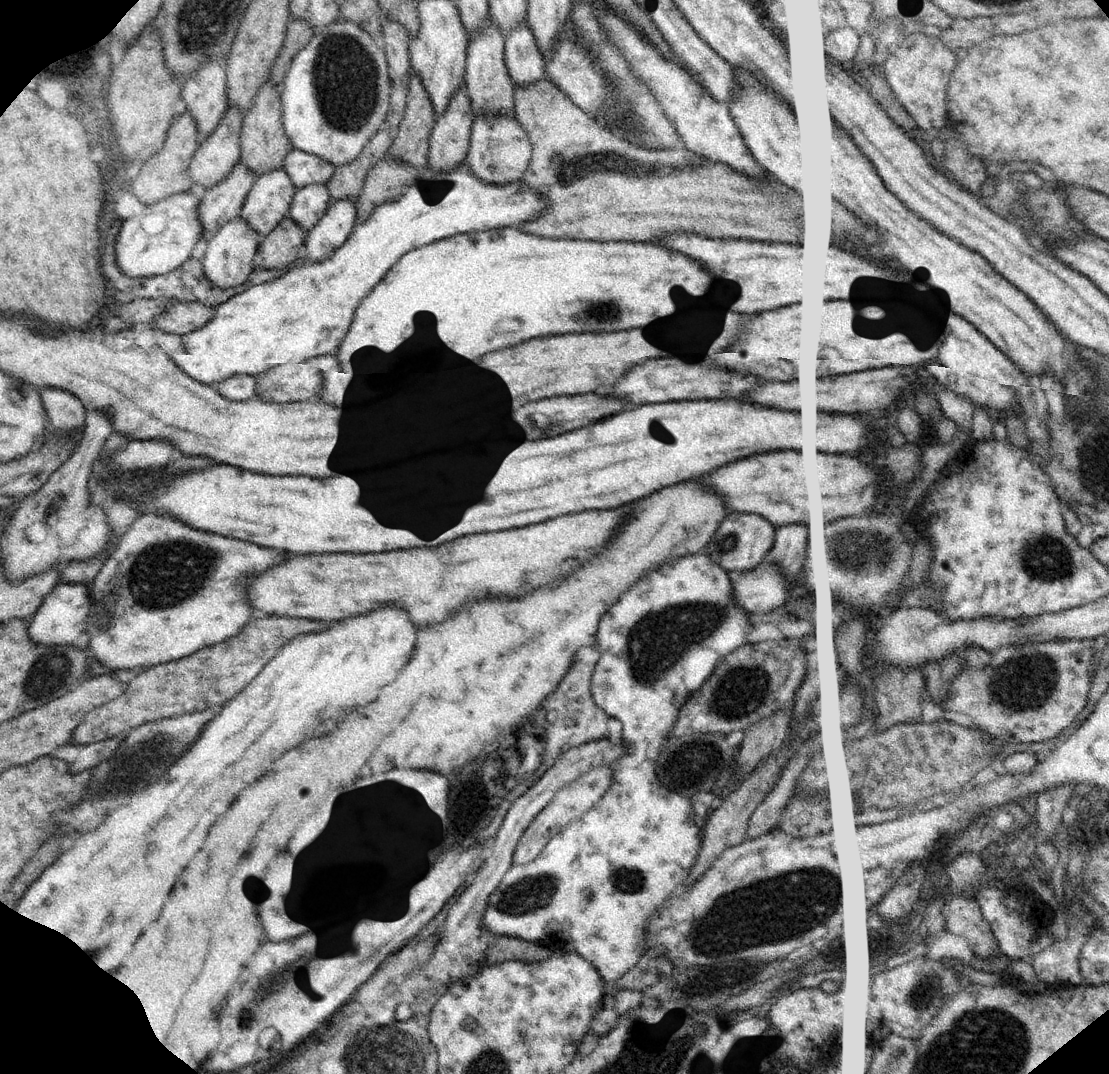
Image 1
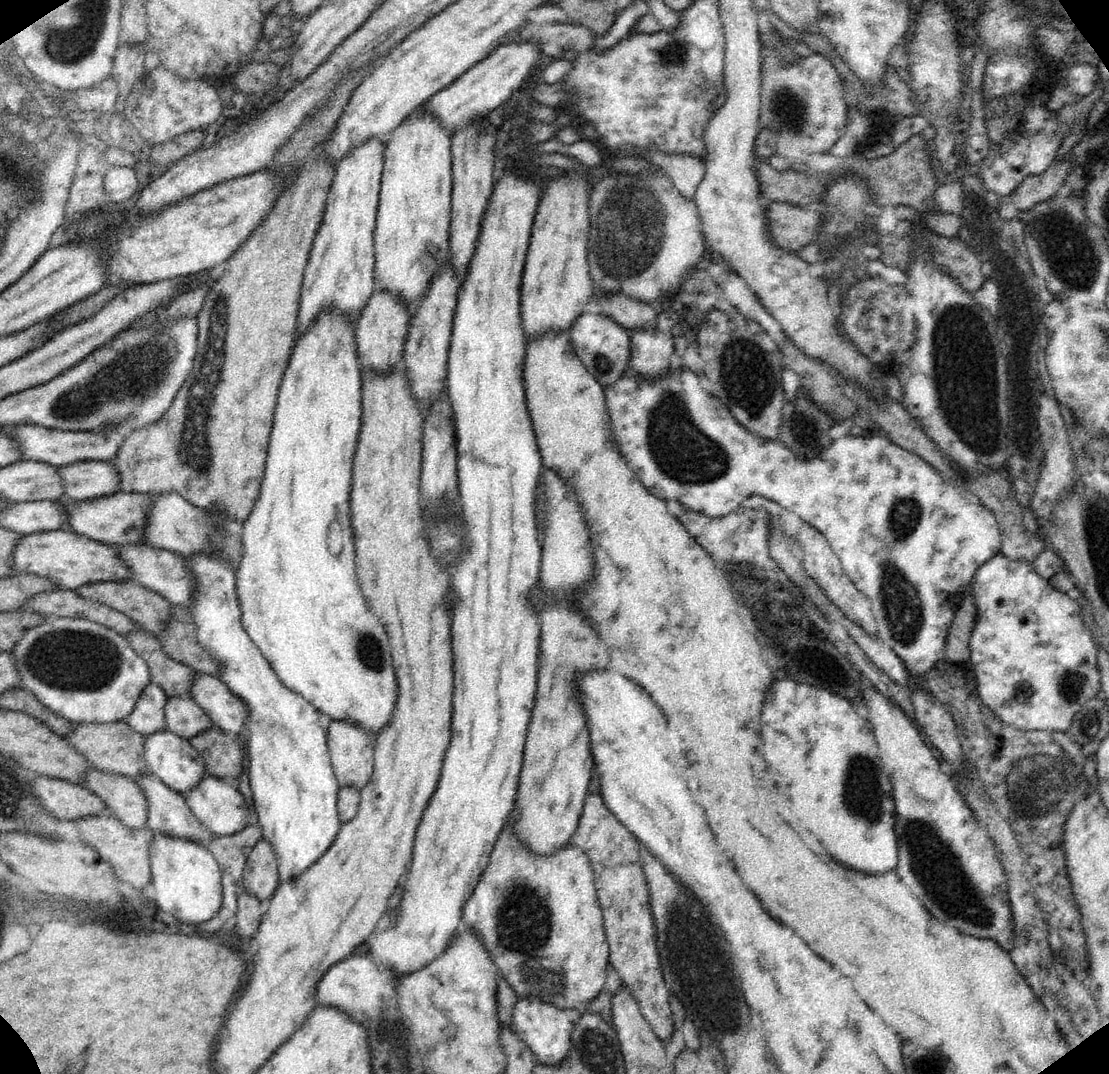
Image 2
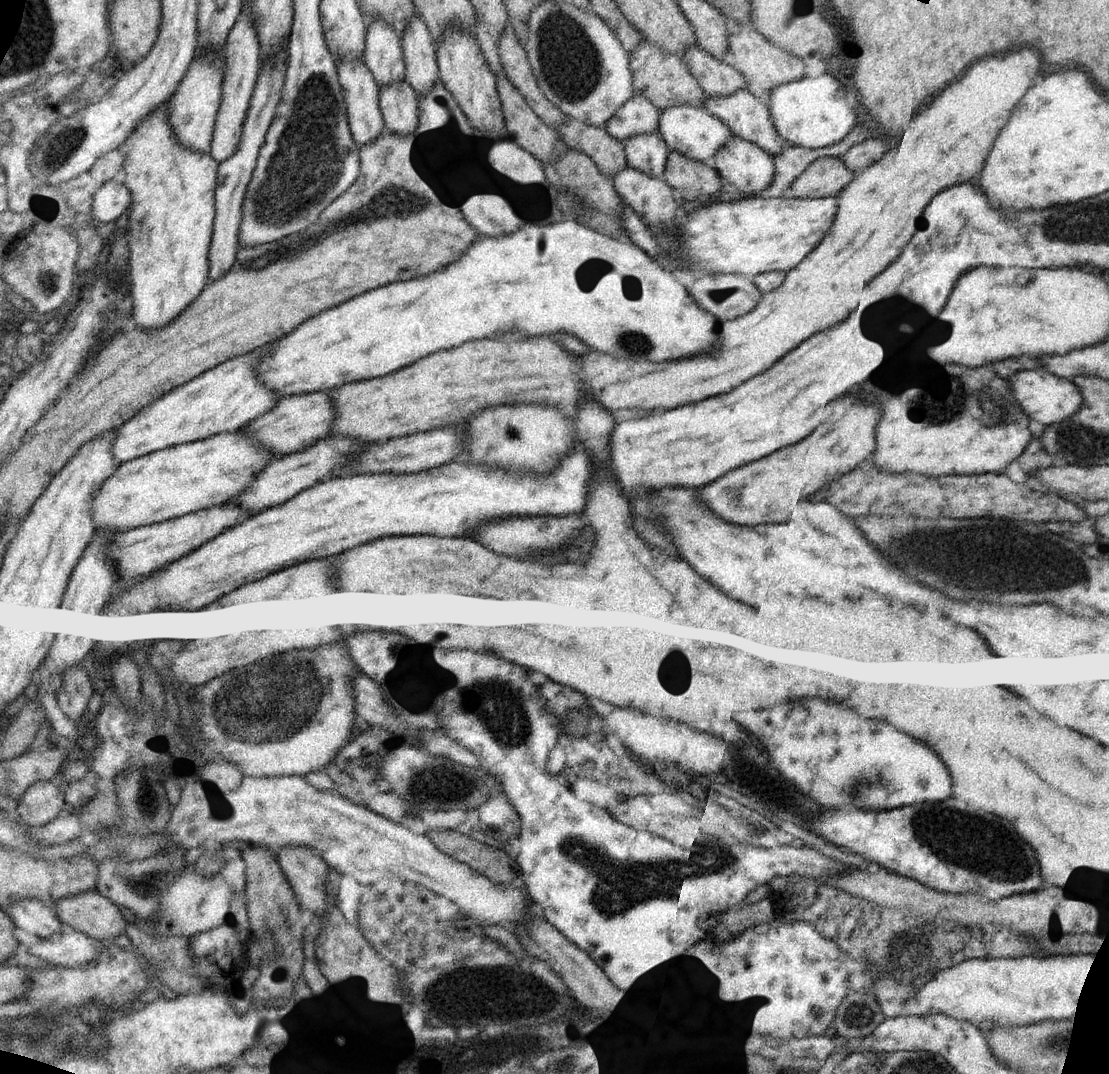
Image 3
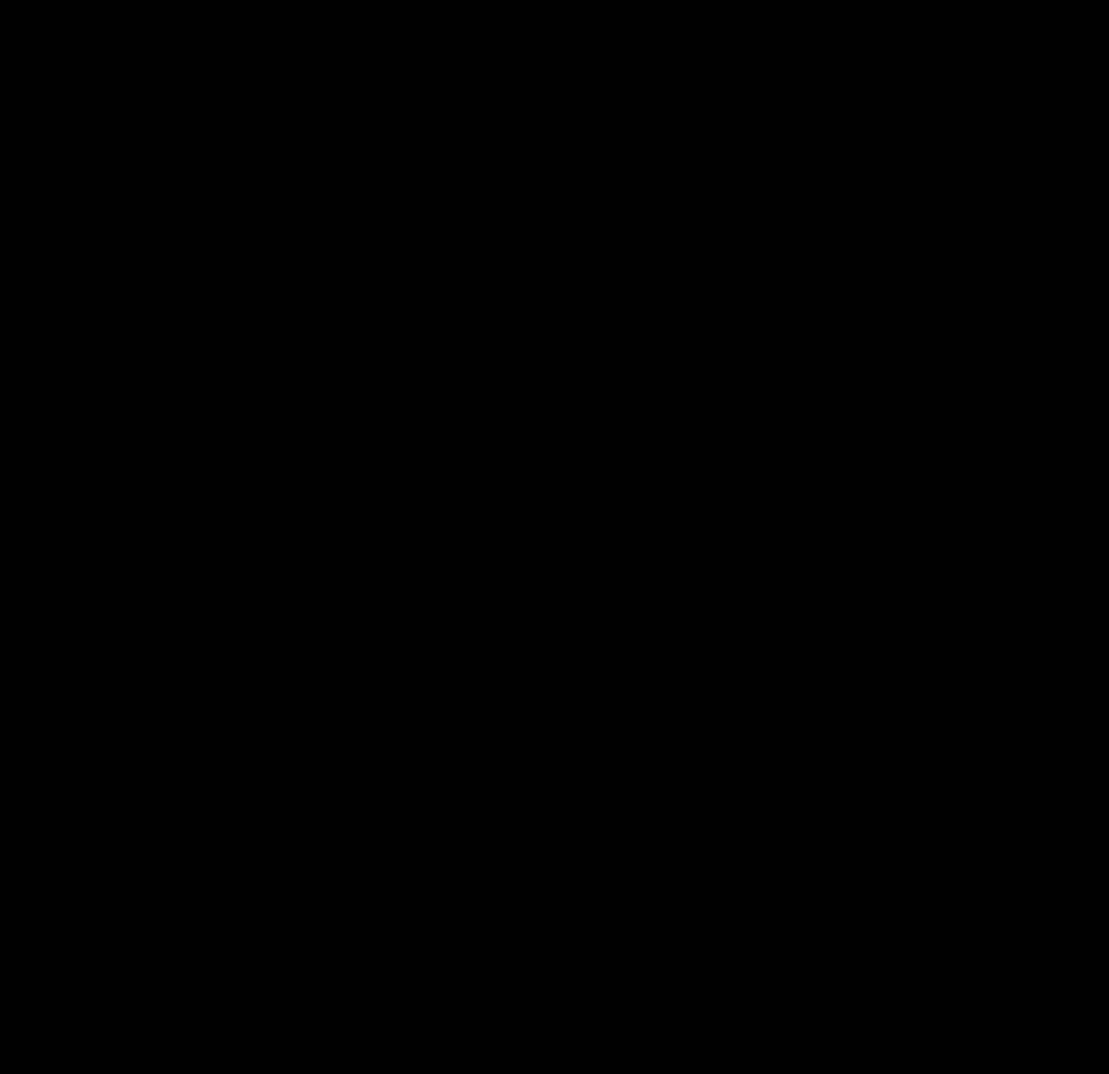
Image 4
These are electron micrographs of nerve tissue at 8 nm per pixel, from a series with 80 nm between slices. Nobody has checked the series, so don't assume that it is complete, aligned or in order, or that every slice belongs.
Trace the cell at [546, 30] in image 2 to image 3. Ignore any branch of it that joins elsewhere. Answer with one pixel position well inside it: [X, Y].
[74, 696]

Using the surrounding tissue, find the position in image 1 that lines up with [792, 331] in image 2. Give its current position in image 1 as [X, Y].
[785, 731]

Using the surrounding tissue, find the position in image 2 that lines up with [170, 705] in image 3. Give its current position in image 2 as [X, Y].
[610, 132]

